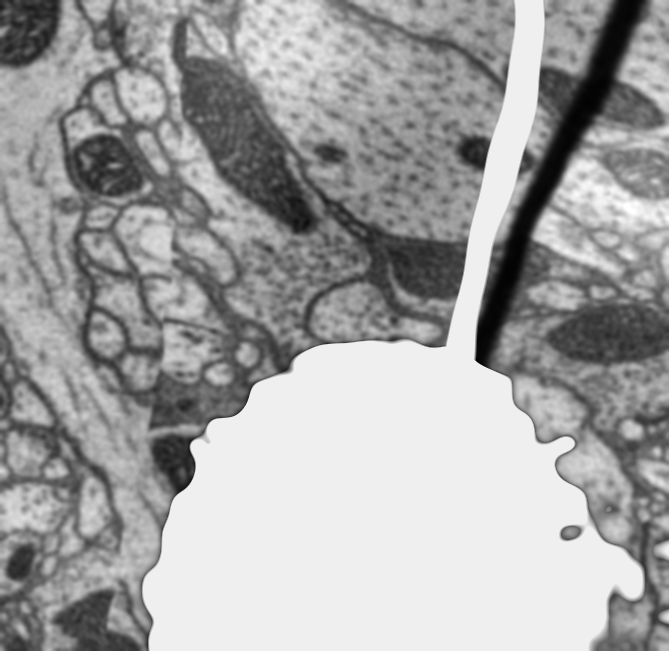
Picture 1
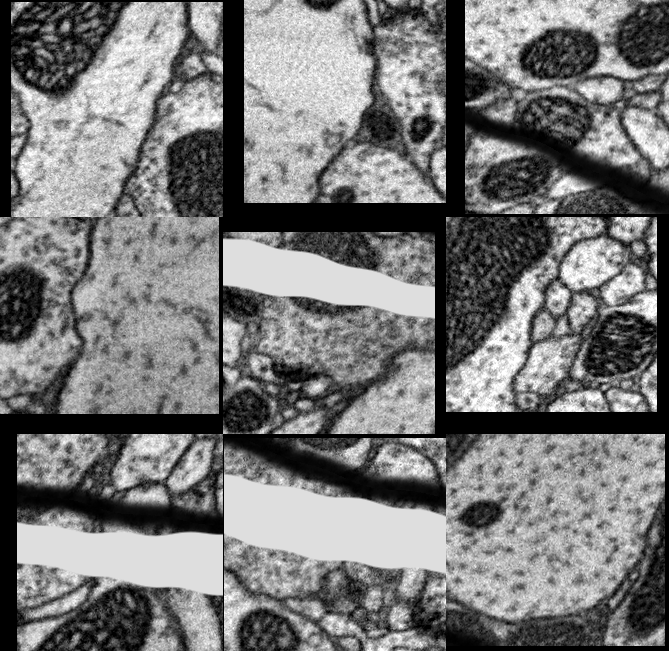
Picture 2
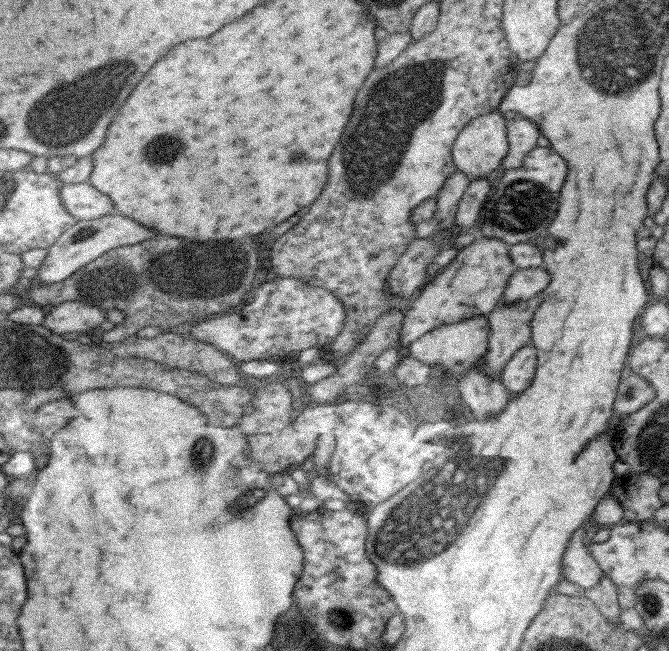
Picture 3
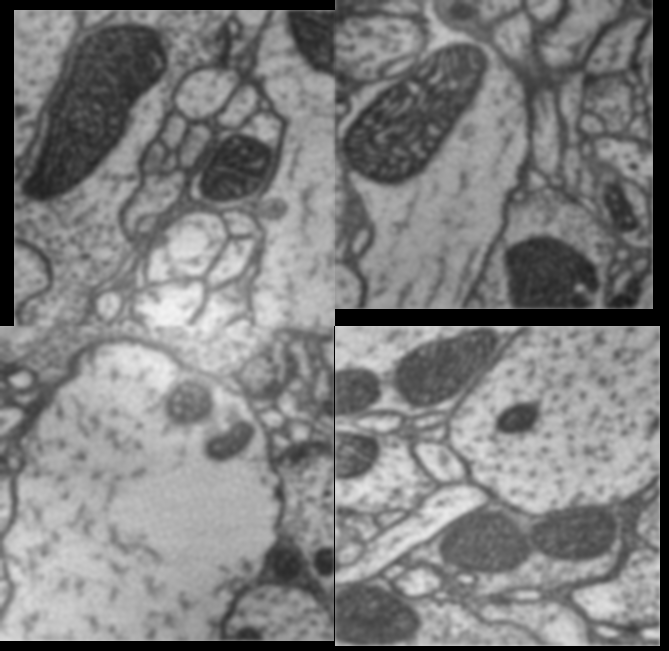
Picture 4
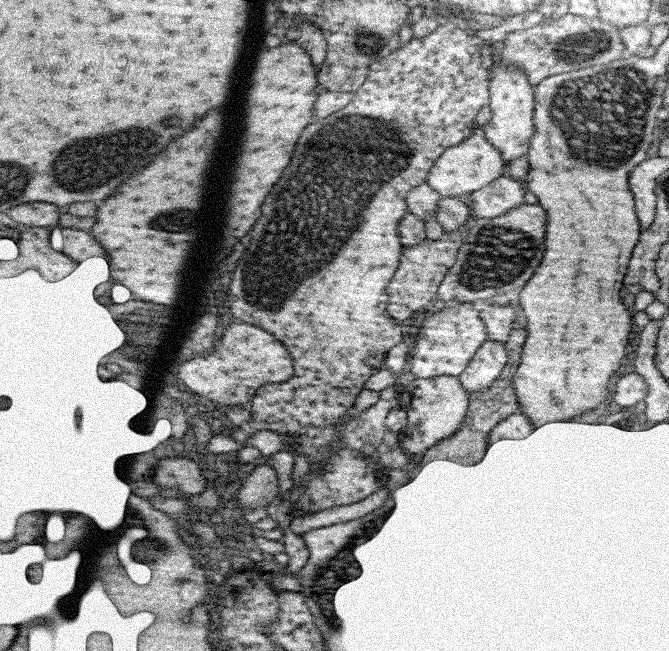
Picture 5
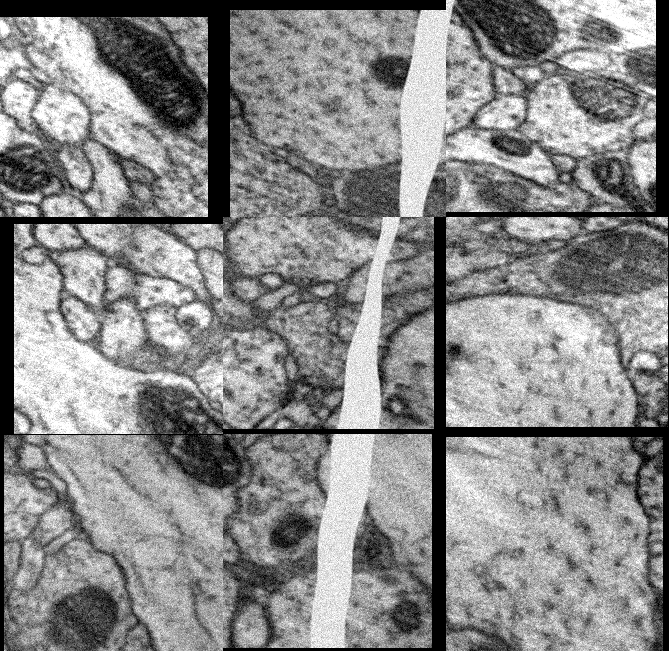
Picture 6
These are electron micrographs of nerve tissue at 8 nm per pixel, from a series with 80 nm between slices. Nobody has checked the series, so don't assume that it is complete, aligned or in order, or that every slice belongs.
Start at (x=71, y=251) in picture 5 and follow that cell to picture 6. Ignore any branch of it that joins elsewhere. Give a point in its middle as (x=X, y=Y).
(x=507, y=113)

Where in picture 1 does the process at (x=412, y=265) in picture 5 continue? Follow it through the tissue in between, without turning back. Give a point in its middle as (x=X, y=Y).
(x=197, y=242)

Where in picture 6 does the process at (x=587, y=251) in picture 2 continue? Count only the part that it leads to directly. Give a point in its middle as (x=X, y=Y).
(x=64, y=118)

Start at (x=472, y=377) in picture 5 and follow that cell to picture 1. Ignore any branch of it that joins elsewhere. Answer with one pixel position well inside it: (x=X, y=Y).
(x=102, y=247)

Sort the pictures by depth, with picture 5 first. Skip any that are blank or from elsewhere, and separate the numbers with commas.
5, 2, 4, 1, 3, 6

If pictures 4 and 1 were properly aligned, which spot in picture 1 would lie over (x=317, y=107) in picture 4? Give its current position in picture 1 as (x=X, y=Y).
(x=30, y=104)

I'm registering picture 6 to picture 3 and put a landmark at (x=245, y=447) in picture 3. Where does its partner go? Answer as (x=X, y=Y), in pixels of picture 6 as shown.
(x=402, y=364)

